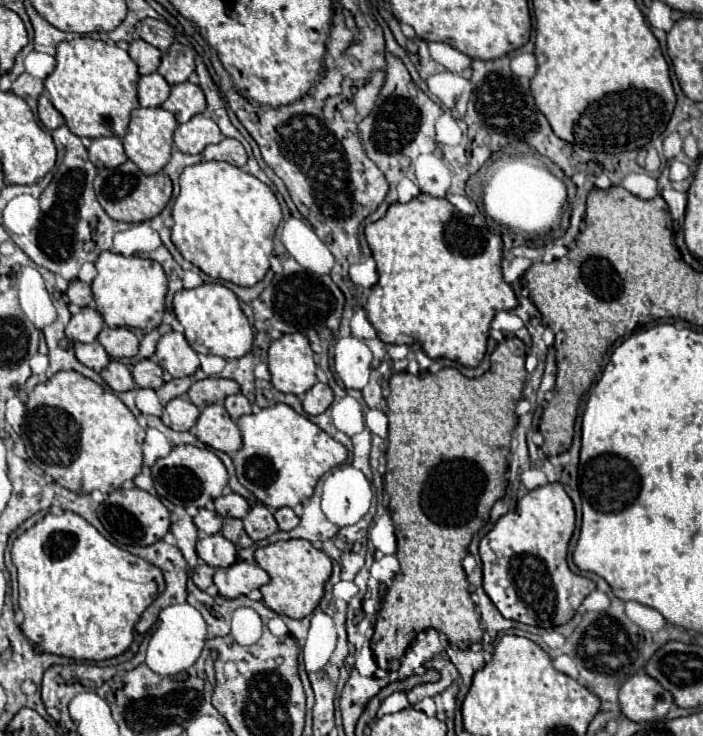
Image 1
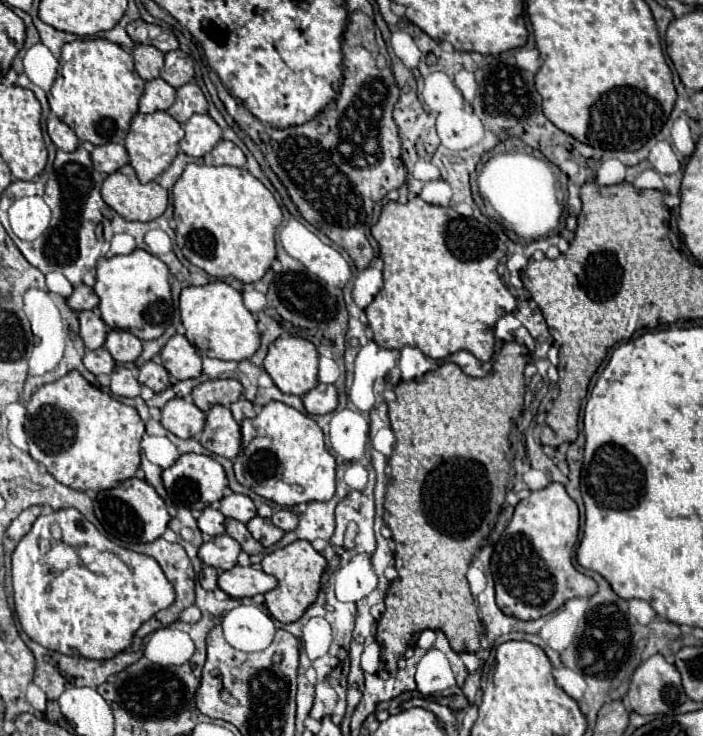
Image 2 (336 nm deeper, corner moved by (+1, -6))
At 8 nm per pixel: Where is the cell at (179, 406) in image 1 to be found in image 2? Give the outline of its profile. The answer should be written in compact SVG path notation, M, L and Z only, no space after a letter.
M170 399L166 407L162 407L162 425L176 437L188 439L202 431L206 421L204 411L200 411L194 403L186 399Z

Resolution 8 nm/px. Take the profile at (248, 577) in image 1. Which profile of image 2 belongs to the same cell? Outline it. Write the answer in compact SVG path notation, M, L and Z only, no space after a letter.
M232 567L228 571L222 571L218 577L218 587L234 597L254 597L256 593L266 593L276 587L276 579L272 575L266 575L260 567Z

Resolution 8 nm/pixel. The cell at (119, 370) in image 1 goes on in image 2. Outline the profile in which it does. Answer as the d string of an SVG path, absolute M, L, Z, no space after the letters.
M124 365L114 367L110 375L110 391L116 397L138 397L140 395L140 383L132 375L132 371Z

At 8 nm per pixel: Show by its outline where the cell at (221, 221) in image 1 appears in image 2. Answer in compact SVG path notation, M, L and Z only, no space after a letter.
M190 163L174 185L174 221L176 243L182 255L212 277L234 277L242 283L254 283L264 277L270 263L276 259L274 233L282 223L282 211L274 195L246 169Z

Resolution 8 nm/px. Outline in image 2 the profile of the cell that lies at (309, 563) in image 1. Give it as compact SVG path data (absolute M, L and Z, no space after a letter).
M294 541L282 549L276 549L262 559L262 569L268 575L274 575L278 579L278 585L268 591L266 597L266 607L274 619L280 623L292 623L298 621L304 611L316 601L318 589L320 589L320 577L324 573L326 559L314 551L314 547L308 541Z

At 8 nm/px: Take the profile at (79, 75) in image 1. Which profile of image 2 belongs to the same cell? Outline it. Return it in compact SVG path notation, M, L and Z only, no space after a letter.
M80 39L80 41L66 43L62 47L60 71L48 93L48 103L52 113L60 117L68 127L72 127L80 141L90 141L92 145L124 143L130 129L130 121L138 111L138 99L142 91L144 91L144 81L136 73L130 53L122 51L122 47L106 39Z

